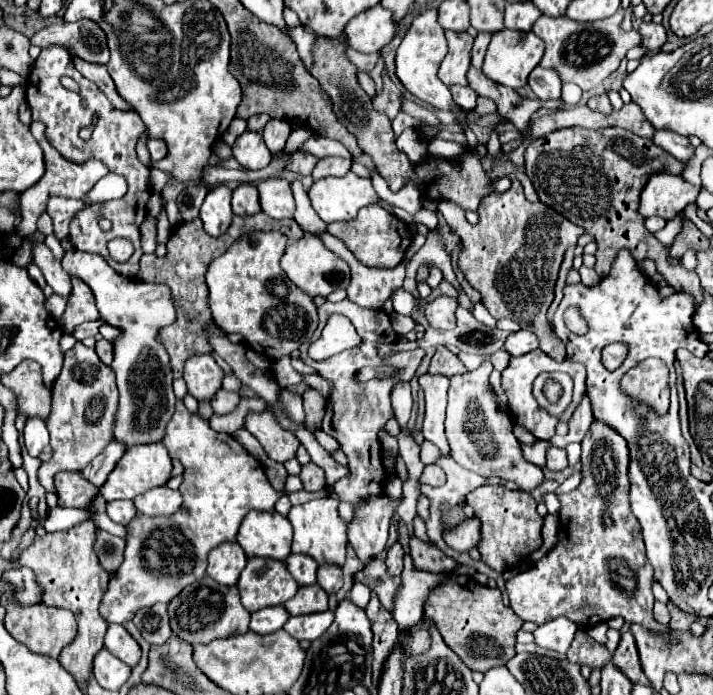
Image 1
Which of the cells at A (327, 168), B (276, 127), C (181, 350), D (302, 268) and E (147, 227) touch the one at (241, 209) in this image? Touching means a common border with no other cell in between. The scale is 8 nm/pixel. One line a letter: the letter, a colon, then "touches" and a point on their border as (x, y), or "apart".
A: apart
B: apart
C: touches (248, 215)
D: apart
E: apart

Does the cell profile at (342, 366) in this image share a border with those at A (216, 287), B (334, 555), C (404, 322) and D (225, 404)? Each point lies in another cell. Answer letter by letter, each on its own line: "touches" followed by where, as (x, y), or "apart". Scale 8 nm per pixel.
A: touches (313, 332)
B: touches (347, 534)
C: touches (392, 327)
D: apart

